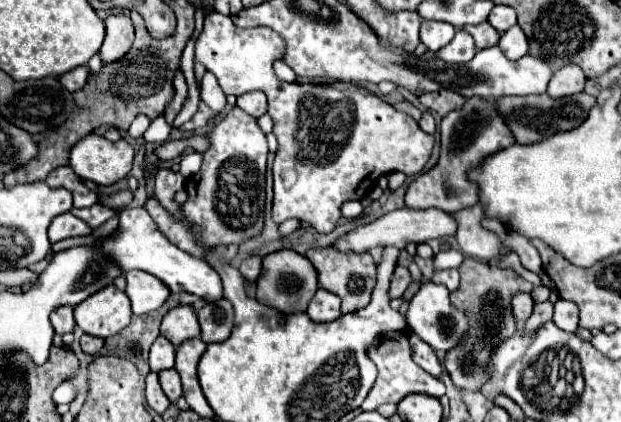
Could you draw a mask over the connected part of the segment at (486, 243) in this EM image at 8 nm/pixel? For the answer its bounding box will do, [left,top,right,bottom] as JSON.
[453,205,503,261]

